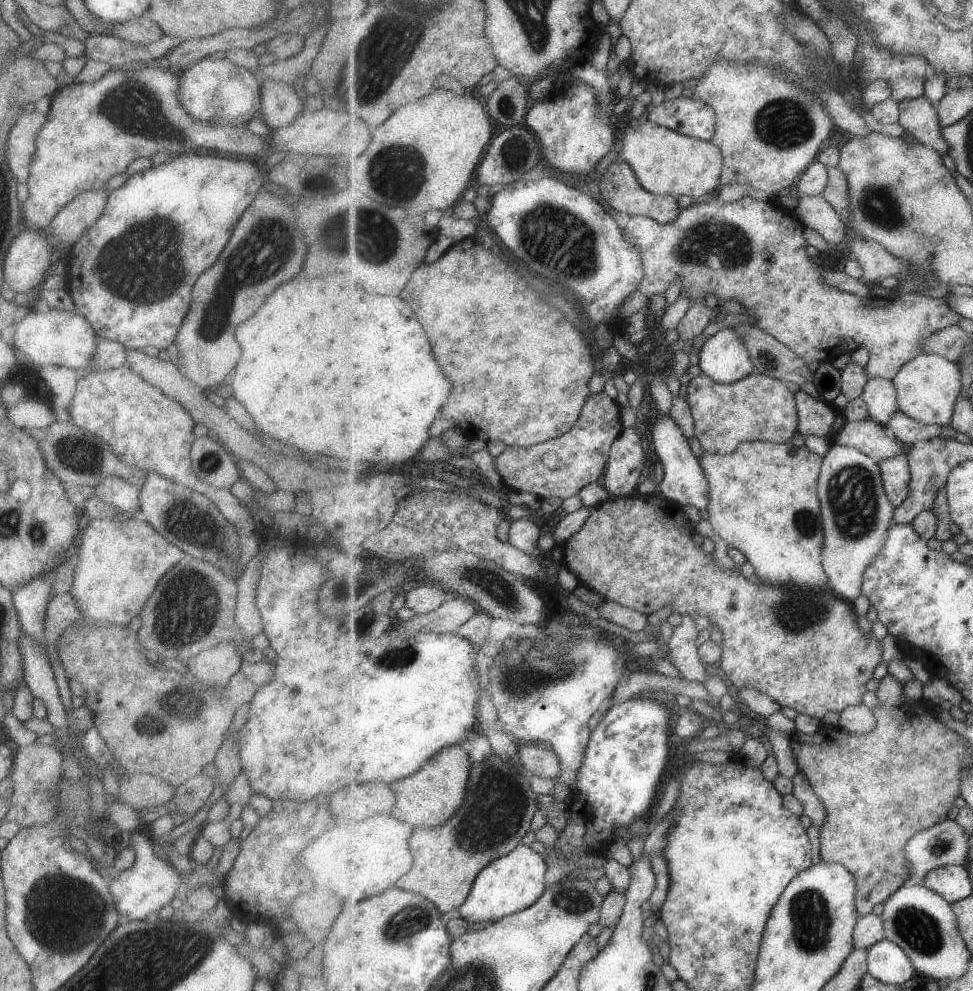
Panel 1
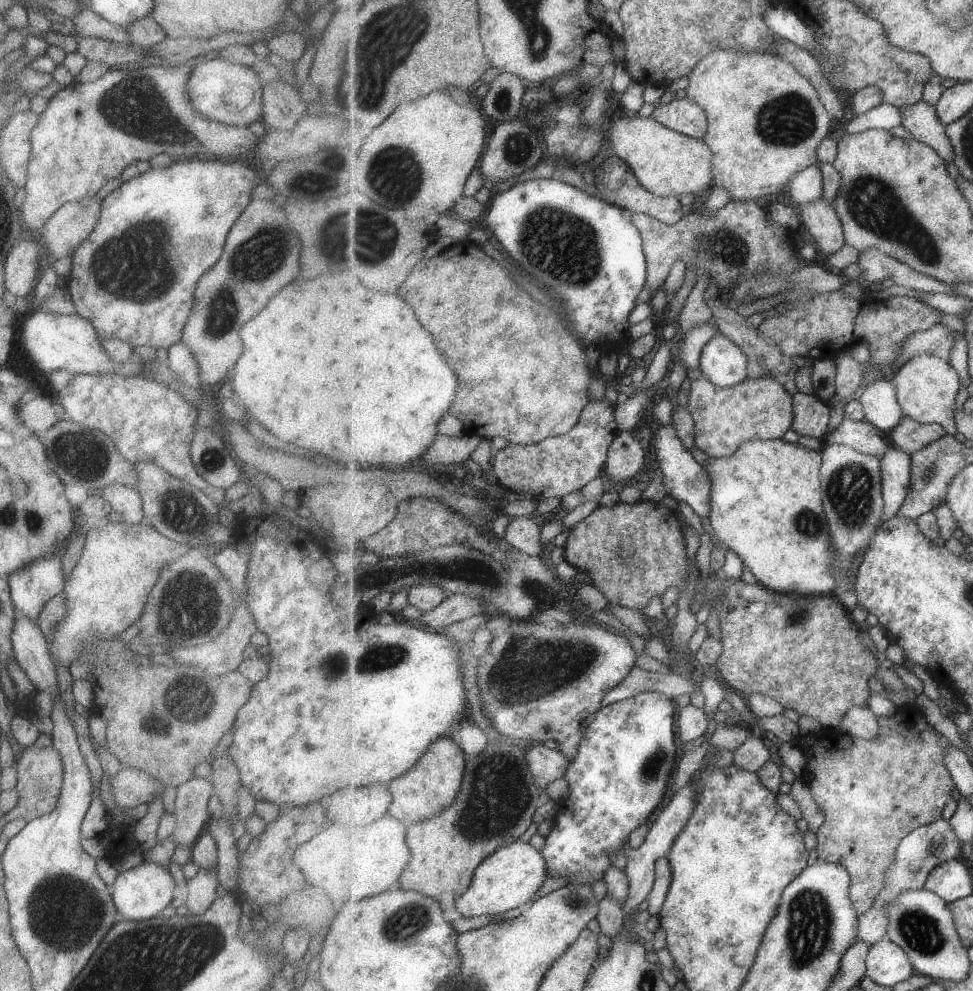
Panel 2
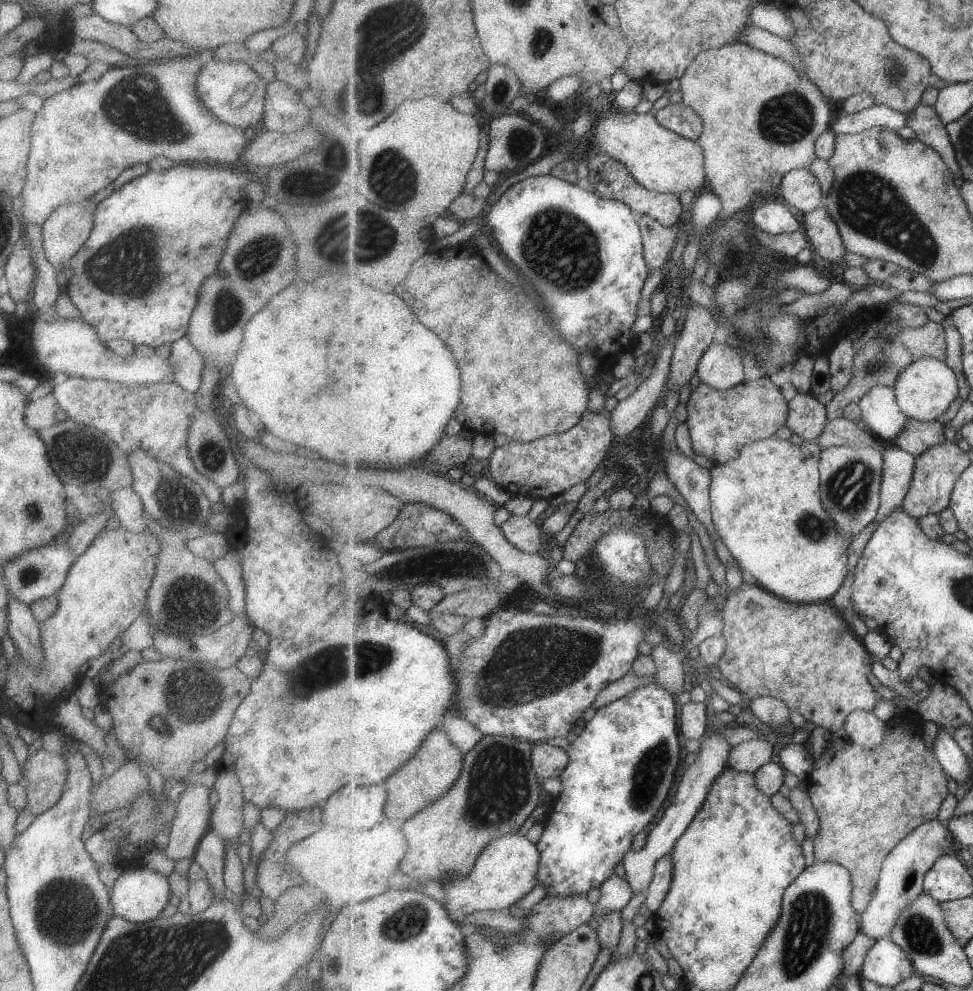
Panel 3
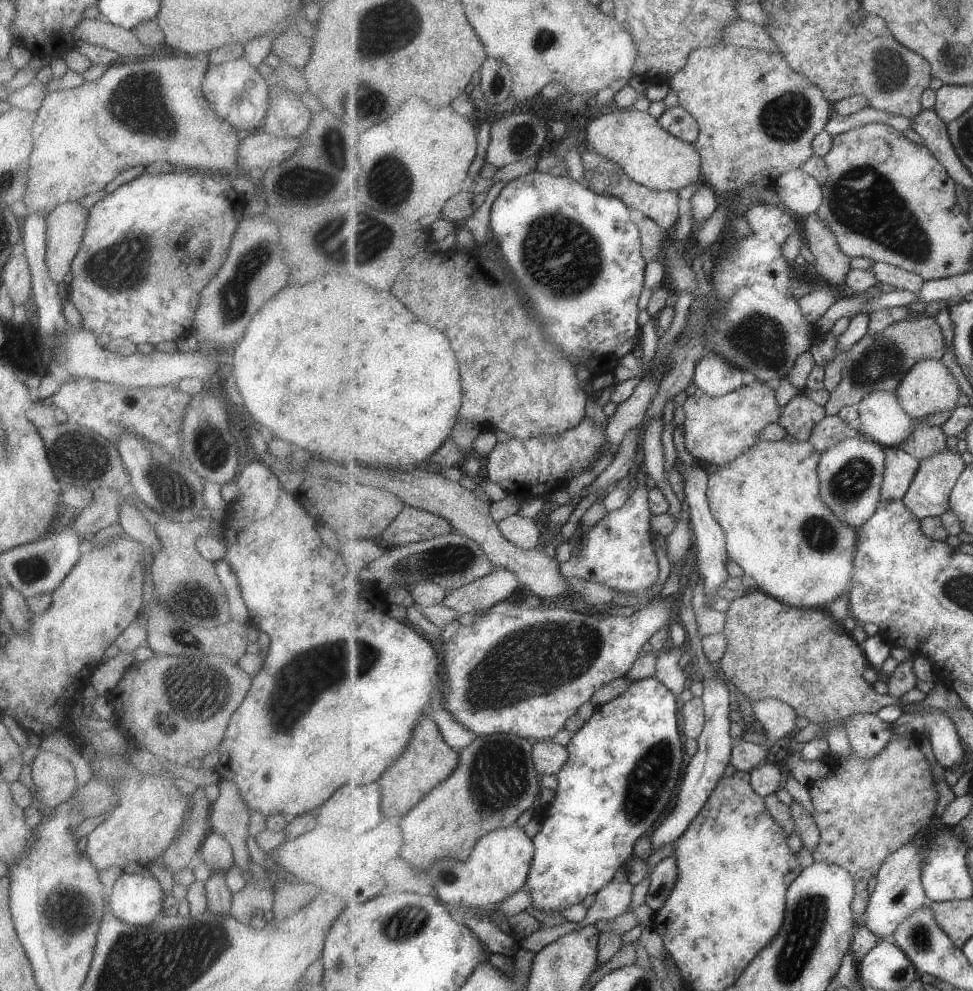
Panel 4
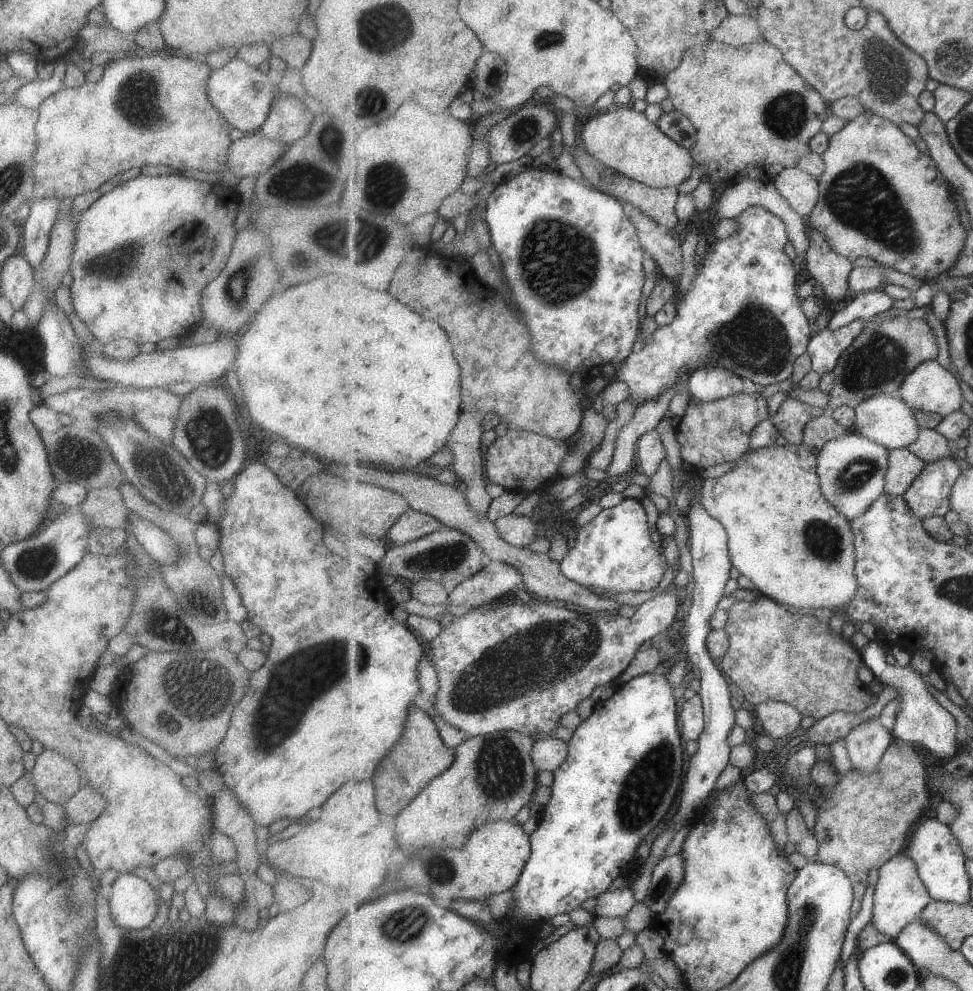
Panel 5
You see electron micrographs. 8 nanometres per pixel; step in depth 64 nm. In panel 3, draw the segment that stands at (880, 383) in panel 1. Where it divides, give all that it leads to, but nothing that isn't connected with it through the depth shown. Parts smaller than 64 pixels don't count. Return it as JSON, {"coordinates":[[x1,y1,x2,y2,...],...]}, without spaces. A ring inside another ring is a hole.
{"coordinates":[[876,386,859,402,864,412,863,424,878,436,884,445,895,444,896,438,906,430,910,417,902,410,898,403,896,386]]}

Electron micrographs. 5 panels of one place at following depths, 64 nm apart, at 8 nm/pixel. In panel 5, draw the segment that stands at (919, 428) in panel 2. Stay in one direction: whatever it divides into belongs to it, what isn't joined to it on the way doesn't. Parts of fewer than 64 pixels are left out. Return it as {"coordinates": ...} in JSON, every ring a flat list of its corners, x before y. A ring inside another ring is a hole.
{"coordinates":[[922,428,920,438,914,444,910,444,908,450,914,452,916,456,920,456,922,460,927,460,928,463,956,457,954,448,950,446,950,439,936,428]]}

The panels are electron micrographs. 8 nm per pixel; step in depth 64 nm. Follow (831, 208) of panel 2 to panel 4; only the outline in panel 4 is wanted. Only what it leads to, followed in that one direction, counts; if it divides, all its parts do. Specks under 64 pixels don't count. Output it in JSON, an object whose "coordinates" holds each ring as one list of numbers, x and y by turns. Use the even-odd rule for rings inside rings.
{"coordinates":[[817,213,802,220,802,234,815,255,817,272,832,286,846,288,848,274,852,272,852,258,844,252,840,238,828,220]]}

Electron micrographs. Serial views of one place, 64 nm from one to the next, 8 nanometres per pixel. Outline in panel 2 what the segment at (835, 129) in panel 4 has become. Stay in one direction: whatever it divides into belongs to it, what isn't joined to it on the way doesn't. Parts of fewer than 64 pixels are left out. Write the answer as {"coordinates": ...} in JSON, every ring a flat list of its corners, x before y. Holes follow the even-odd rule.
{"coordinates":[[884,101,870,112,851,115,850,120,846,120,846,124,843,125,846,133,851,135,863,133,870,129,892,130,896,126,904,125,904,115,898,106]]}

